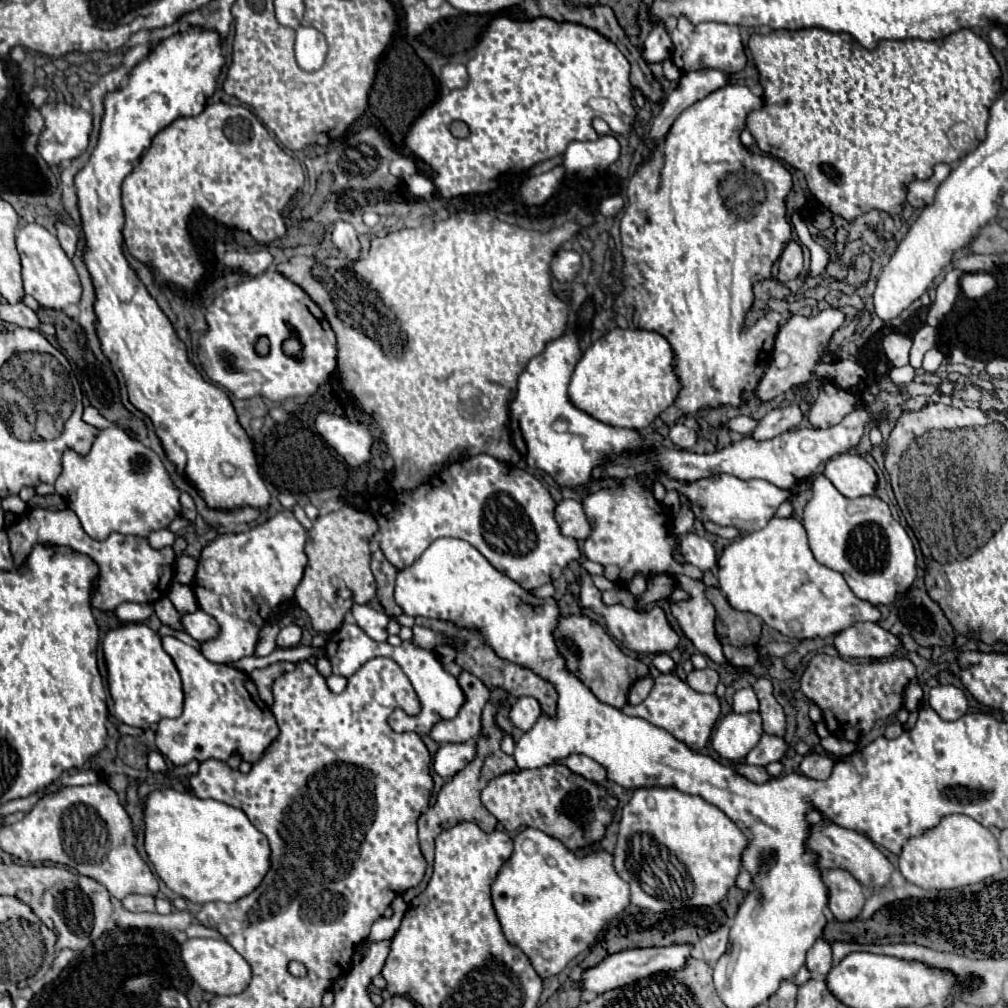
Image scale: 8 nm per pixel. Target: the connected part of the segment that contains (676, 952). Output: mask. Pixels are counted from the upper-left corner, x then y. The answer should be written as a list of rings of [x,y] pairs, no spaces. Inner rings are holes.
[[[670,945],[670,947],[642,947],[642,949],[626,949],[618,951],[614,955],[608,955],[602,963],[596,967],[584,969],[580,977],[580,989],[582,991],[594,991],[604,993],[610,989],[616,989],[618,985],[628,985],[630,981],[638,981],[638,977],[648,977],[650,973],[680,969],[690,955],[688,945]]]

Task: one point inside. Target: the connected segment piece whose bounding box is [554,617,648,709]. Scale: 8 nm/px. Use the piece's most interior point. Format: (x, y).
(590, 654)

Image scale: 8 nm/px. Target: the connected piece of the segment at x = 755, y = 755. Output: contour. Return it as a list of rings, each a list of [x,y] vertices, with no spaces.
[[[764,733],[760,743],[746,755],[746,763],[748,765],[768,765],[774,761],[782,761],[782,757],[786,755],[786,749],[788,745],[784,737]]]

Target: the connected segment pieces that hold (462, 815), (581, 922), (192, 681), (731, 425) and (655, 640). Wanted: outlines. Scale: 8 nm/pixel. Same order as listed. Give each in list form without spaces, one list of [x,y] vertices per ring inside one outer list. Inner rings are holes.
[[[488,703],[484,707],[484,713],[482,713],[482,731],[478,735],[478,743],[476,743],[476,757],[462,771],[458,771],[450,781],[444,783],[444,787],[438,793],[436,803],[432,807],[428,807],[420,815],[420,819],[418,819],[418,837],[420,837],[422,853],[424,853],[426,861],[428,861],[428,871],[430,871],[432,861],[434,861],[434,839],[444,829],[454,827],[456,823],[462,823],[462,821],[472,821],[484,833],[492,833],[496,829],[496,825],[498,825],[496,817],[482,805],[480,791],[488,785],[490,779],[494,779],[494,777],[498,777],[502,773],[508,773],[508,771],[516,771],[518,765],[516,765],[516,761],[514,761],[512,755],[506,755],[500,749],[500,741],[502,741],[502,735],[504,733],[496,725],[496,713],[498,713],[498,705]]]
[[[532,827],[522,829],[514,837],[514,851],[492,883],[492,905],[506,941],[522,949],[540,979],[558,975],[576,955],[594,945],[598,934],[630,905],[630,887],[618,877],[612,861],[612,855],[606,851],[576,857],[564,843]]]
[[[162,637],[164,651],[172,657],[184,687],[184,711],[176,719],[162,719],[156,729],[156,747],[174,765],[188,765],[192,759],[226,761],[232,751],[240,751],[244,761],[254,763],[278,737],[274,715],[256,693],[250,677],[228,665],[208,661],[198,649],[176,637]]]
[[[736,417],[736,419],[726,421],[722,427],[724,429],[748,429],[748,433],[752,433],[754,425],[756,425],[756,421],[750,419],[750,417]]]
[[[589,574],[581,578],[580,584],[590,584],[590,609],[604,617],[610,635],[618,643],[622,643],[626,649],[636,651],[636,653],[668,653],[668,651],[678,647],[680,639],[678,639],[676,631],[670,627],[670,623],[668,623],[668,619],[660,607],[648,609],[646,613],[638,613],[638,611],[628,609],[624,605],[604,605],[600,591],[594,587],[592,577]]]

